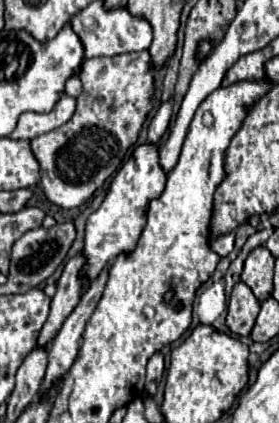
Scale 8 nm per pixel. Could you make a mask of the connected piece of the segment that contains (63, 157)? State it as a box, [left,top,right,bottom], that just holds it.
[30,51,154,209]

